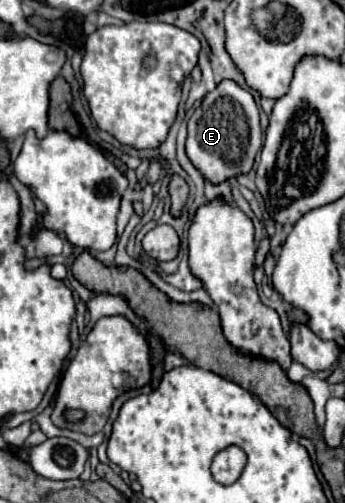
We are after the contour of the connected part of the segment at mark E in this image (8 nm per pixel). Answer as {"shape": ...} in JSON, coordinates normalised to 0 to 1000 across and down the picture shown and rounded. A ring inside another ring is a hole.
{"shape":[[[681,159],[635,163],[629,175],[588,195],[583,211],[548,235],[548,270],[536,286],[542,310],[617,366],[722,342],[745,302],[757,298],[757,286],[751,215],[739,195]]]}

